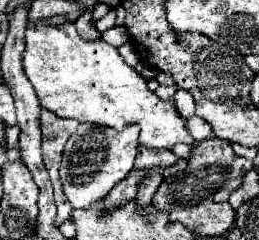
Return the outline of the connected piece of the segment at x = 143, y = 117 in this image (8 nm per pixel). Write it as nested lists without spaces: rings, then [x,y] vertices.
[[[54,16],[26,24],[26,48],[22,54],[24,74],[36,90],[40,106],[60,118],[112,126],[116,130],[128,124],[142,126],[140,144],[146,148],[172,148],[178,142],[196,146],[188,134],[184,118],[176,112],[174,102],[160,100],[146,88],[146,80],[130,68],[118,50],[108,42],[84,40],[74,22],[66,16]]]

